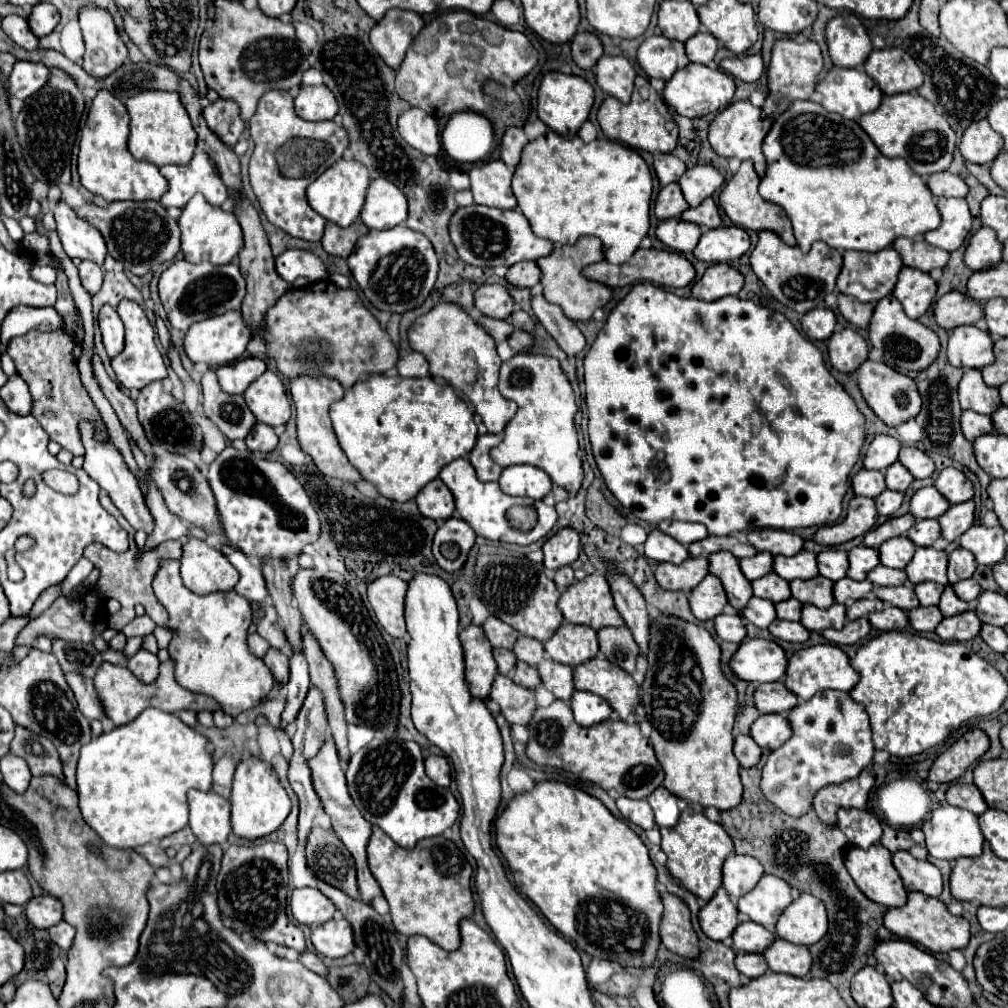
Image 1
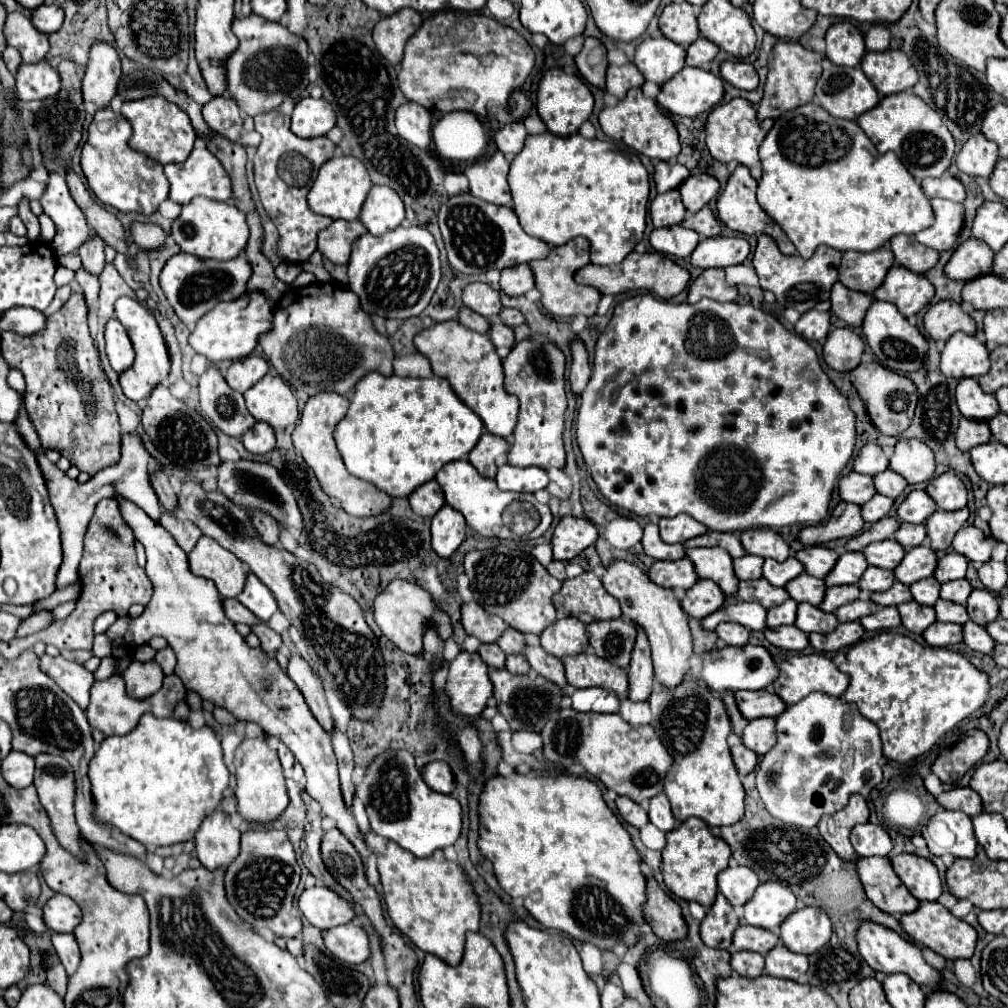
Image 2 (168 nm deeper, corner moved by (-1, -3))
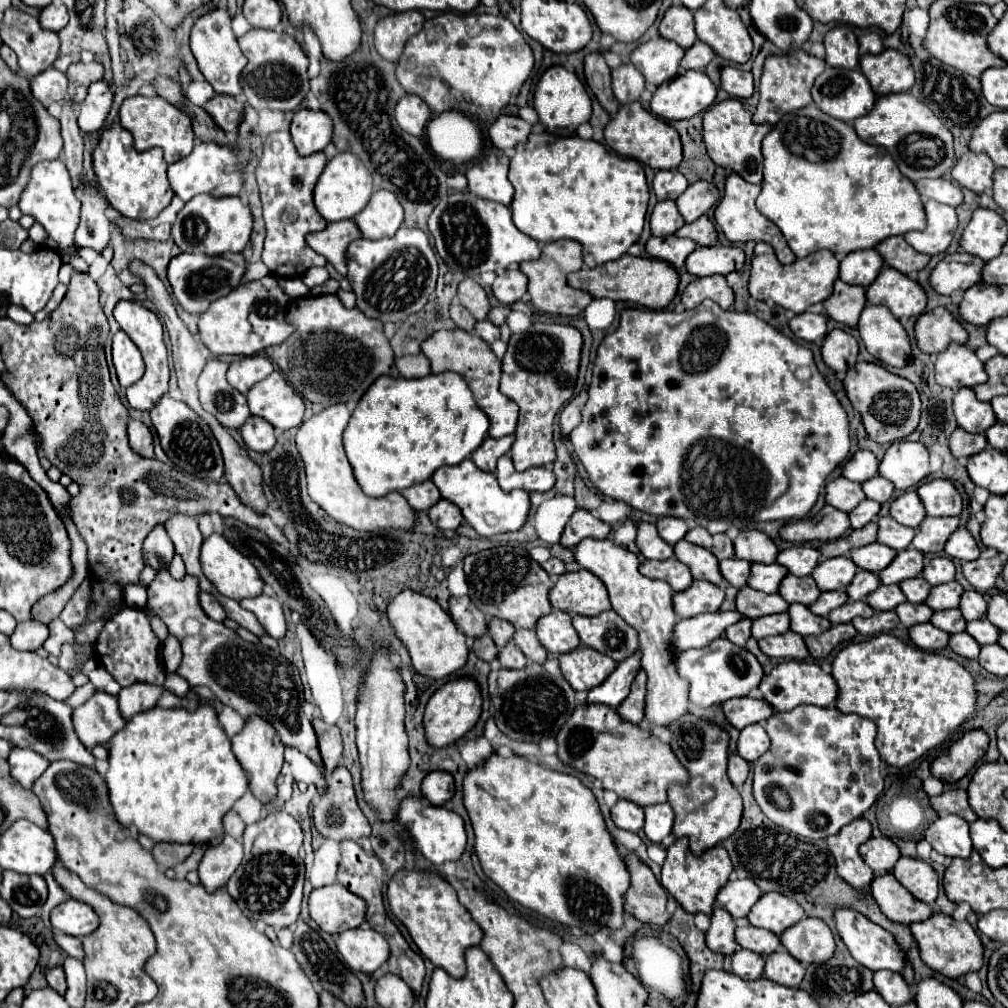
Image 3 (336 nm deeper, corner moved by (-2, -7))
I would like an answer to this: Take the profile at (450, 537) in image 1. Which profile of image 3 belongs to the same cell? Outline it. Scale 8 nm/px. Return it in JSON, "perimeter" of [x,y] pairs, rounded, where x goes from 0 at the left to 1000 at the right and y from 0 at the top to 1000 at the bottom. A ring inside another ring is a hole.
{"perimeter":[[[437,495],[431,503],[425,505],[425,511],[433,523],[438,527],[452,527],[458,519],[458,507],[444,495]]]}

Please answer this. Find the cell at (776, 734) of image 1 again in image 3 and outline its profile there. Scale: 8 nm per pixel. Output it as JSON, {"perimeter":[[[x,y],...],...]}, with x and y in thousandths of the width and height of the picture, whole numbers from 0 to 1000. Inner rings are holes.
{"perimeter":[[[754,717],[738,721],[734,725],[732,749],[736,753],[740,753],[742,757],[748,757],[758,745],[762,745],[762,741],[764,741],[764,733],[762,733],[762,729]]]}

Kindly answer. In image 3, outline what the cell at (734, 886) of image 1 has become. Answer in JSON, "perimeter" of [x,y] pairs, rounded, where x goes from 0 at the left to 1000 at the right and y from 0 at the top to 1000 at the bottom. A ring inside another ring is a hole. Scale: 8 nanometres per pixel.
{"perimeter":[[[728,872],[722,874],[714,886],[712,886],[712,896],[728,910],[740,910],[746,902],[746,898],[754,892],[754,882],[750,876],[744,876],[744,872]]]}

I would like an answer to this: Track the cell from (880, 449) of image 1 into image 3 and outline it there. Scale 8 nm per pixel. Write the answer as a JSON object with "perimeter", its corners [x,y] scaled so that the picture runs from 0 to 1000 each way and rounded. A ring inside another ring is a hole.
{"perimeter":[[[849,447],[839,461],[835,463],[835,473],[849,477],[849,479],[857,479],[859,475],[863,475],[863,471],[867,473],[871,469],[871,455],[865,447]]]}

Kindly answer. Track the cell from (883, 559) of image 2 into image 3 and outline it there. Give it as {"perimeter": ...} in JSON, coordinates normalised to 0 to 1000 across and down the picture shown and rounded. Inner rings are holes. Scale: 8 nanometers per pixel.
{"perimeter":[[[873,539],[857,541],[843,547],[843,555],[849,559],[849,563],[859,564],[863,568],[873,568],[877,563],[883,561],[887,553],[889,553],[889,547]]]}

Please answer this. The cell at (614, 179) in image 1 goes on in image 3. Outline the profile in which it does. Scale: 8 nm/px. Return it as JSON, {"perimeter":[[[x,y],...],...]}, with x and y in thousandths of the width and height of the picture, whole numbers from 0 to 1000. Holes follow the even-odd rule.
{"perimeter":[[[526,132],[522,142],[510,146],[504,178],[510,186],[508,219],[524,235],[546,241],[552,237],[569,237],[577,241],[581,265],[593,265],[601,259],[617,255],[627,241],[633,239],[643,207],[643,184],[639,168],[633,160],[605,152],[597,142],[577,138],[573,134],[554,136],[548,132]]]}

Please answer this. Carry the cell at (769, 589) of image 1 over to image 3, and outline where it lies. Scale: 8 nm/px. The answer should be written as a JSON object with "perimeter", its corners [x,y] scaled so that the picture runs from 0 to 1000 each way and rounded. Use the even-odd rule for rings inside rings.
{"perimeter":[[[736,582],[730,592],[730,606],[742,614],[752,614],[758,610],[782,606],[782,598],[772,588],[762,590],[756,586],[744,586],[744,582]]]}

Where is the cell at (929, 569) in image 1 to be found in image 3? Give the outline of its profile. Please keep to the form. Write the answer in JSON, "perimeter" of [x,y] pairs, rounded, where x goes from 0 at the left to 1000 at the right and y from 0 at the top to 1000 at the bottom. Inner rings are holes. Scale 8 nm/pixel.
{"perimeter":[[[897,545],[893,547],[887,557],[873,566],[873,578],[875,580],[885,580],[885,578],[893,578],[897,574],[903,574],[903,572],[911,572],[913,566],[917,563],[917,551],[909,545]]]}

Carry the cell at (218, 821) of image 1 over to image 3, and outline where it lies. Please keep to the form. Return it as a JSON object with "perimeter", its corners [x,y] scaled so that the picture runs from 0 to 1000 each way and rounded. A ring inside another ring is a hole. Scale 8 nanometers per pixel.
{"perimeter":[[[224,828],[218,838],[206,840],[206,844],[202,846],[196,860],[198,876],[204,880],[206,886],[212,886],[214,882],[226,876],[226,872],[232,868],[238,856],[240,856],[240,838],[232,830]]]}

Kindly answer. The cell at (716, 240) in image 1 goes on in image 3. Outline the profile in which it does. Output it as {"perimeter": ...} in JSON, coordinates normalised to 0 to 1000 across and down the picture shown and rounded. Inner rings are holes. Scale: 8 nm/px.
{"perimeter":[[[690,245],[683,257],[681,267],[688,275],[722,273],[738,265],[738,249],[734,245]]]}

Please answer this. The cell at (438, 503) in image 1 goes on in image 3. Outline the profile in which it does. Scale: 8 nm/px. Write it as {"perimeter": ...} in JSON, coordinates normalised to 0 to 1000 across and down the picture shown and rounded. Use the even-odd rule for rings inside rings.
{"perimeter":[[[427,475],[423,479],[413,479],[411,483],[405,483],[403,487],[399,487],[399,491],[413,507],[425,507],[425,503],[429,503],[437,495],[437,487]]]}

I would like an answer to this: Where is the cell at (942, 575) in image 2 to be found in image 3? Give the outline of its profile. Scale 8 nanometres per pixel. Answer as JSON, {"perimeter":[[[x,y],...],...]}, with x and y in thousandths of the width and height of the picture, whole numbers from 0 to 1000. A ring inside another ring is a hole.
{"perimeter":[[[925,553],[915,564],[915,572],[923,580],[933,580],[933,578],[944,576],[946,568],[948,568],[948,563],[946,563],[944,555],[940,555],[940,553]]]}

